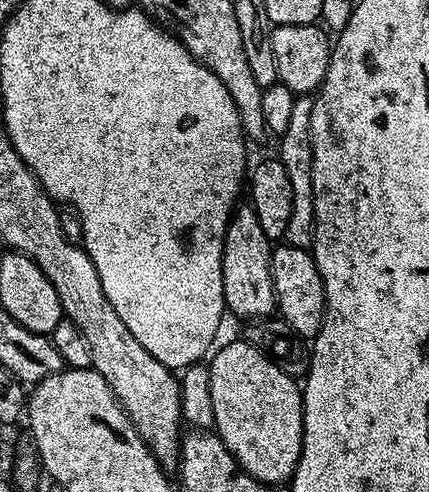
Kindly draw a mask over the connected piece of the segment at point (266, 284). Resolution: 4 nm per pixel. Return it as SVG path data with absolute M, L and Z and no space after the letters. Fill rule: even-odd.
M238 206L226 227L224 250L222 251L222 281L224 282L224 302L229 315L243 316L243 321L253 322L270 318L276 312L274 279L270 269L272 241L264 234L264 229L256 219L254 209Z

